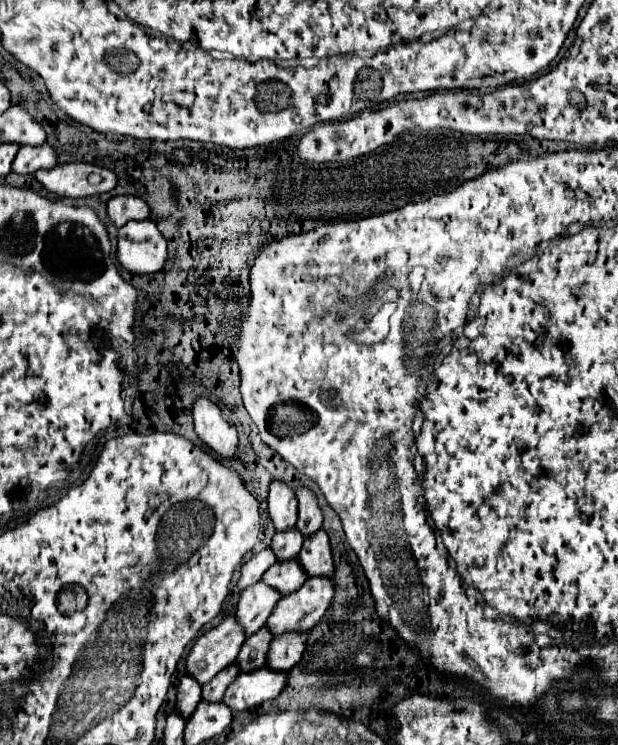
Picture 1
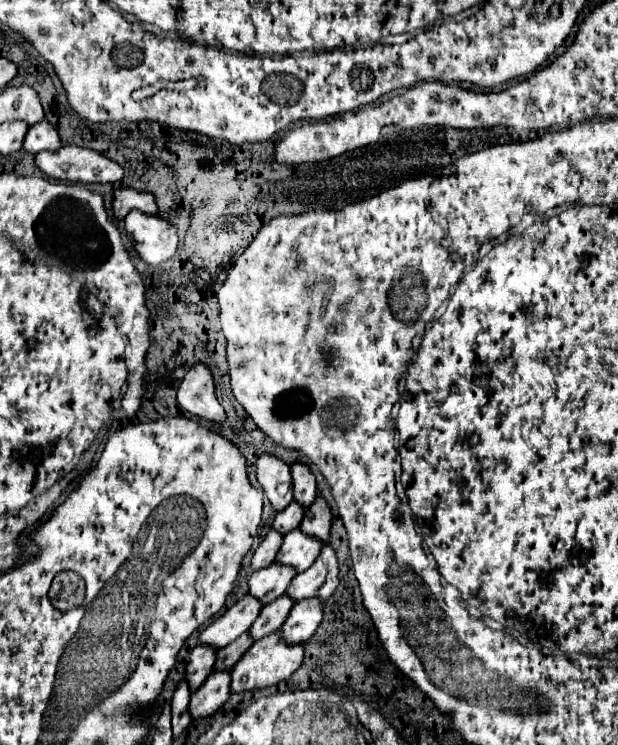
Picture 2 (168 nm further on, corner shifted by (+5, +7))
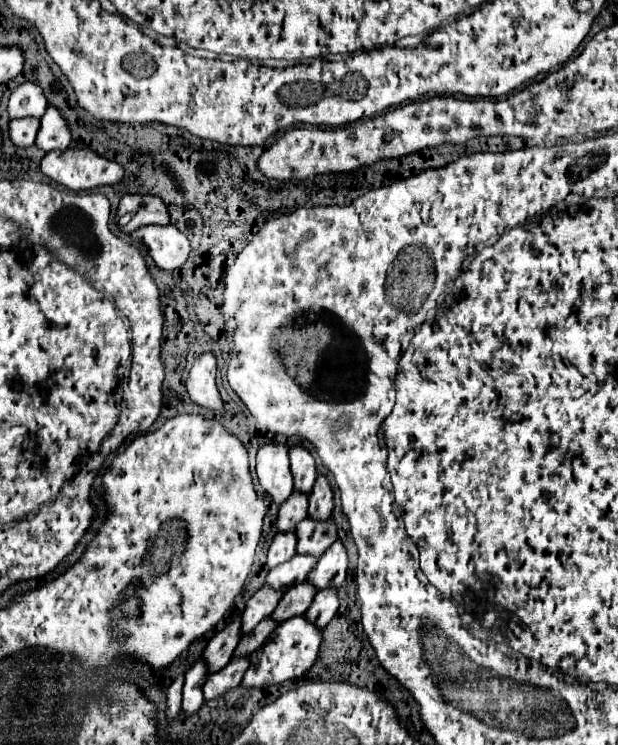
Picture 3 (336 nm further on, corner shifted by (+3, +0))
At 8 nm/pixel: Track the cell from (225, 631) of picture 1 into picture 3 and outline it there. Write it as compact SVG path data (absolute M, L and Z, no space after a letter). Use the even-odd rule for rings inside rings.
M262 585L246 603L246 609L242 613L242 631L250 633L266 615L272 615L282 595L284 591L276 591L268 585Z

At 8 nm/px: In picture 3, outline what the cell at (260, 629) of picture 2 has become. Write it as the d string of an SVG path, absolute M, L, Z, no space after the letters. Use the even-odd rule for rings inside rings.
M310 581L296 583L280 599L280 603L278 603L276 611L274 611L274 619L284 621L284 619L290 619L294 615L304 615L308 611L308 607L310 607L314 595L316 595L316 587Z

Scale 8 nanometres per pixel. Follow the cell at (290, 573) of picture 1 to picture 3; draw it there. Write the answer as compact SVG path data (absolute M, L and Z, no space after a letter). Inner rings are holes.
M306 517L302 523L298 523L296 535L298 535L298 553L314 557L320 557L338 539L336 523L332 517L326 521Z

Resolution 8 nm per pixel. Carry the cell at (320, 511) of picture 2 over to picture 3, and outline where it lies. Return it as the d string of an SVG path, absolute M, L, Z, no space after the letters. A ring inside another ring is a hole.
M318 475L310 493L308 515L314 519L328 519L332 515L332 505L334 505L334 493L330 489L330 483L324 475Z

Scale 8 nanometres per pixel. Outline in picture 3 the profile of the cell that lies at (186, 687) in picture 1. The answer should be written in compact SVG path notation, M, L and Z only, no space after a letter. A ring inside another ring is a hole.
M236 617L208 641L204 655L202 655L208 663L208 673L214 673L214 671L226 667L226 663L234 655L234 649L238 645L240 637L242 637L242 625L240 625L240 617Z

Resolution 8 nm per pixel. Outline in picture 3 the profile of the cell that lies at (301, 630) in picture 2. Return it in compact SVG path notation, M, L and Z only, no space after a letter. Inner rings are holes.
M328 587L316 593L310 609L306 611L306 617L318 623L318 627L326 627L336 615L336 611L338 611L338 591L334 587Z

